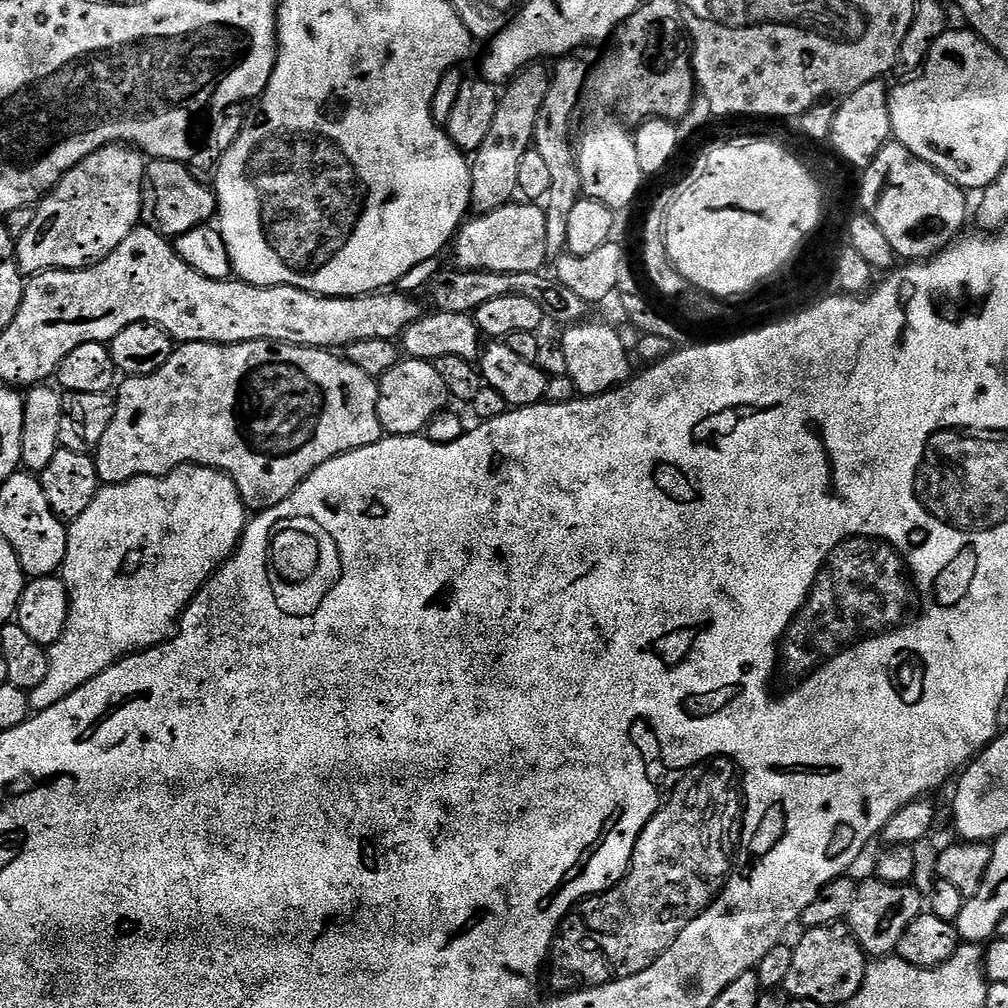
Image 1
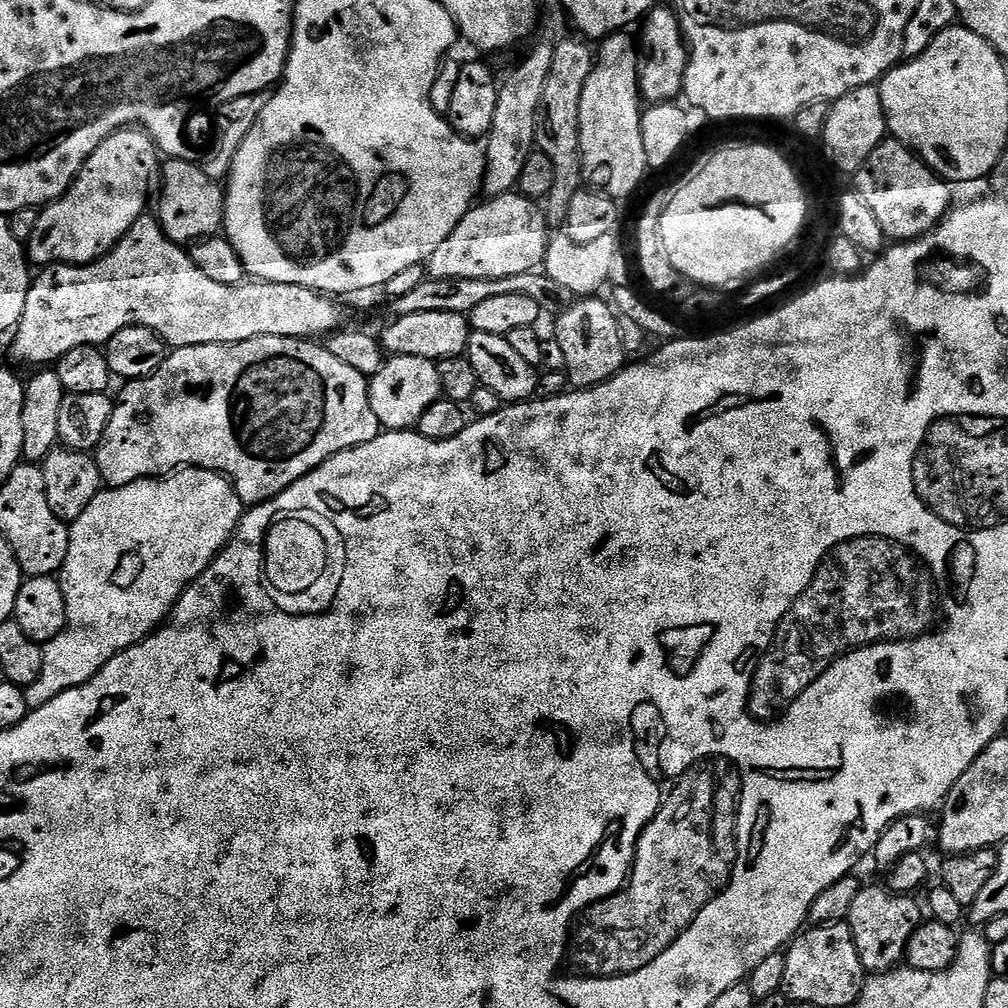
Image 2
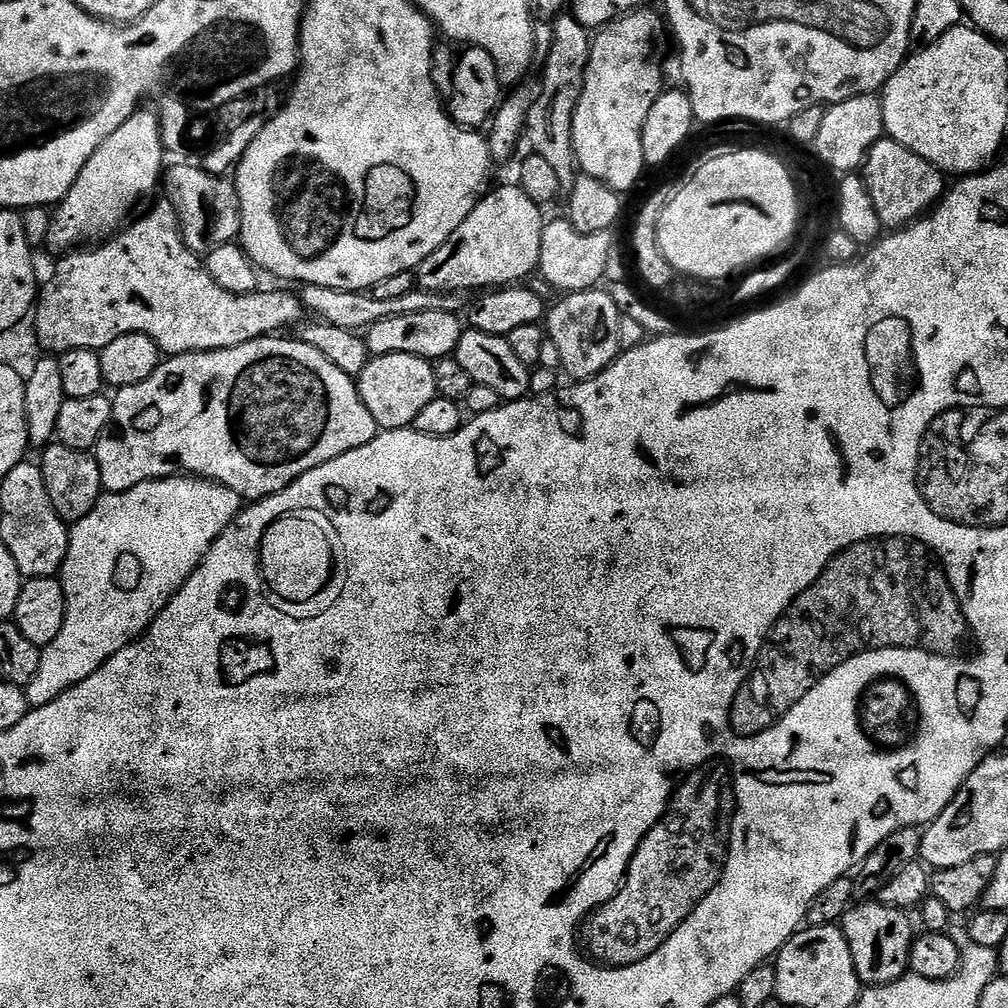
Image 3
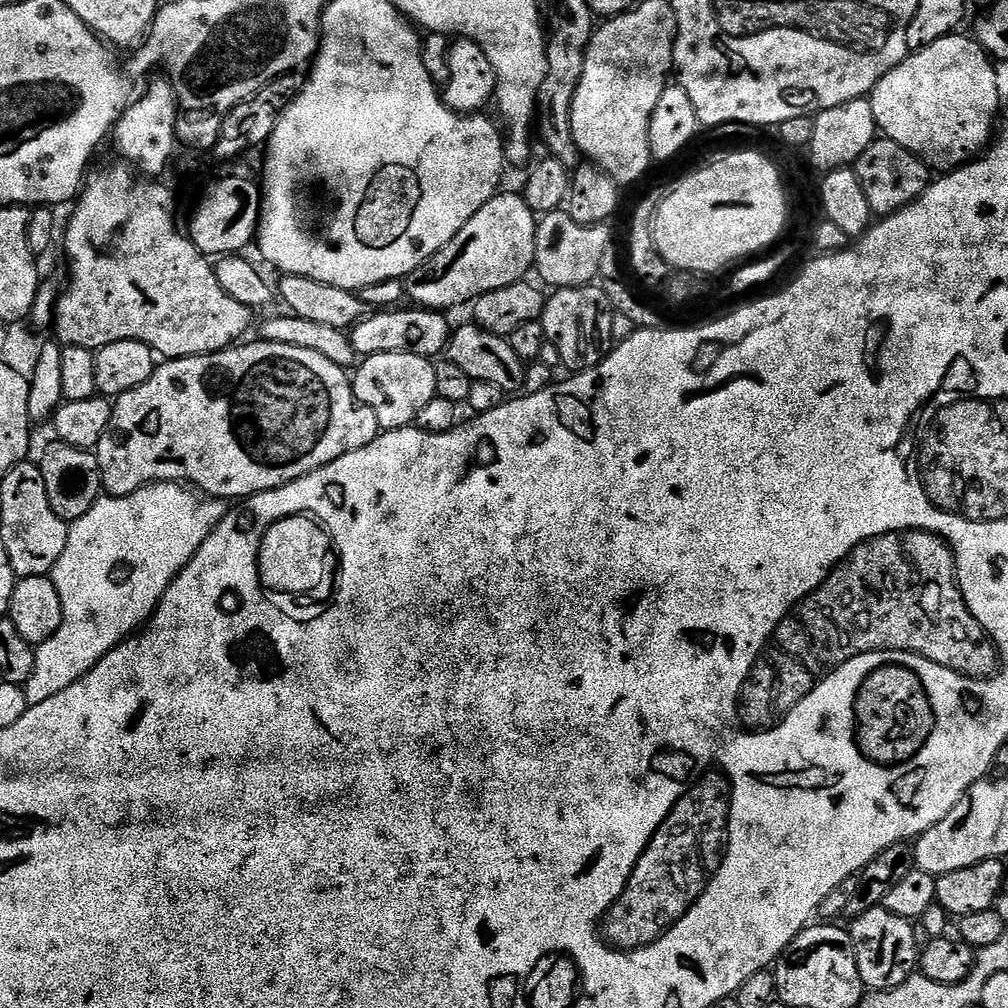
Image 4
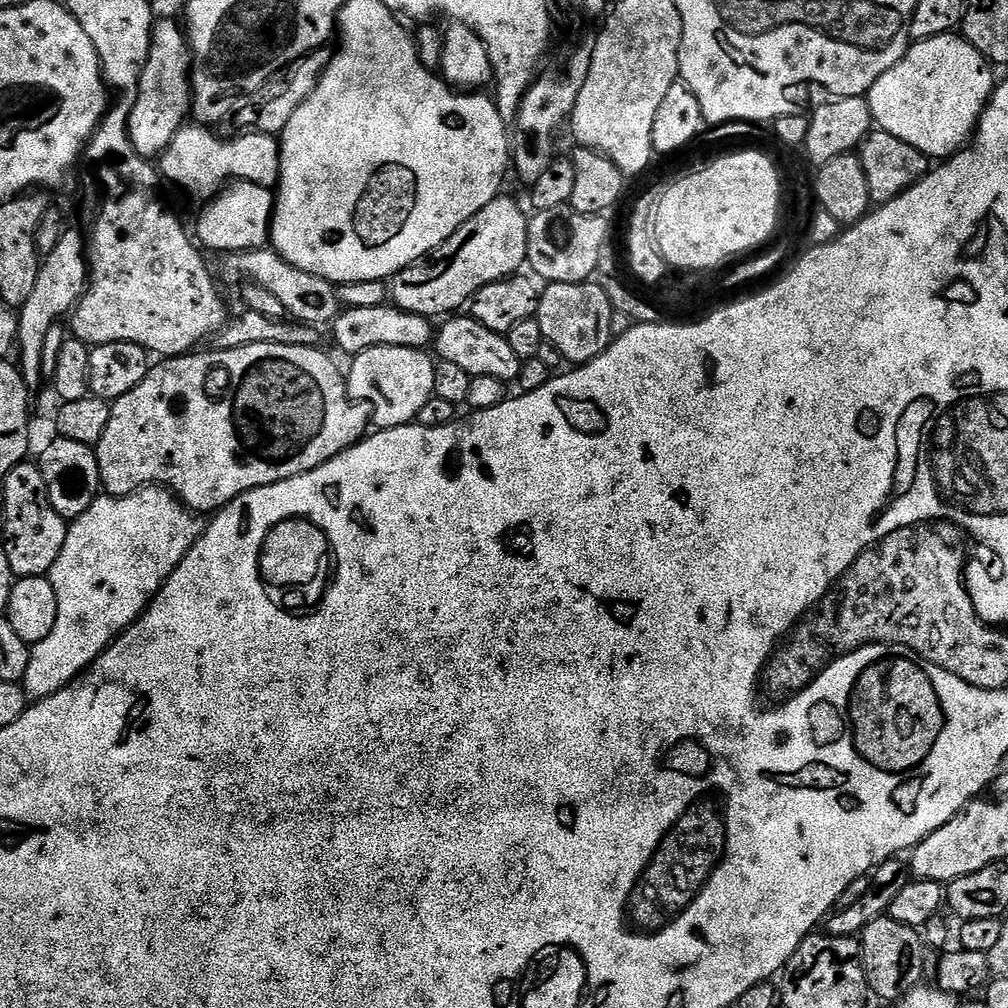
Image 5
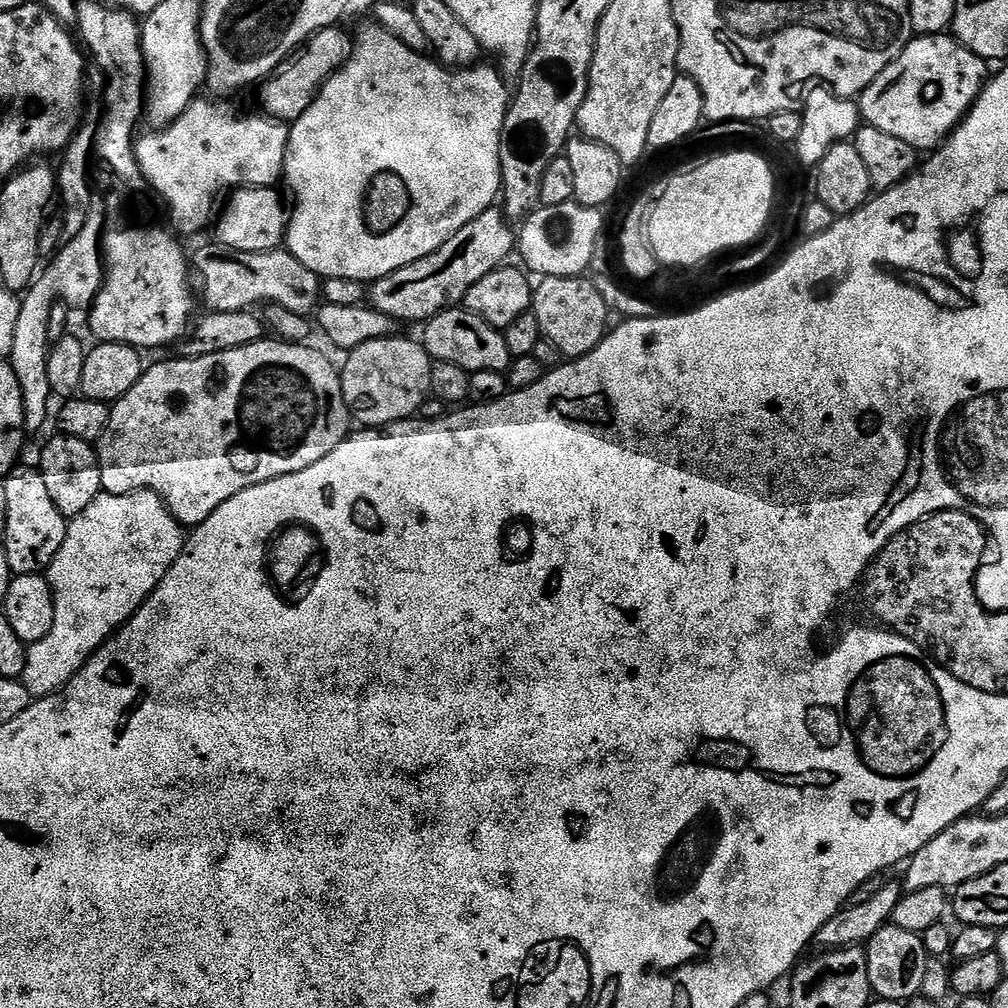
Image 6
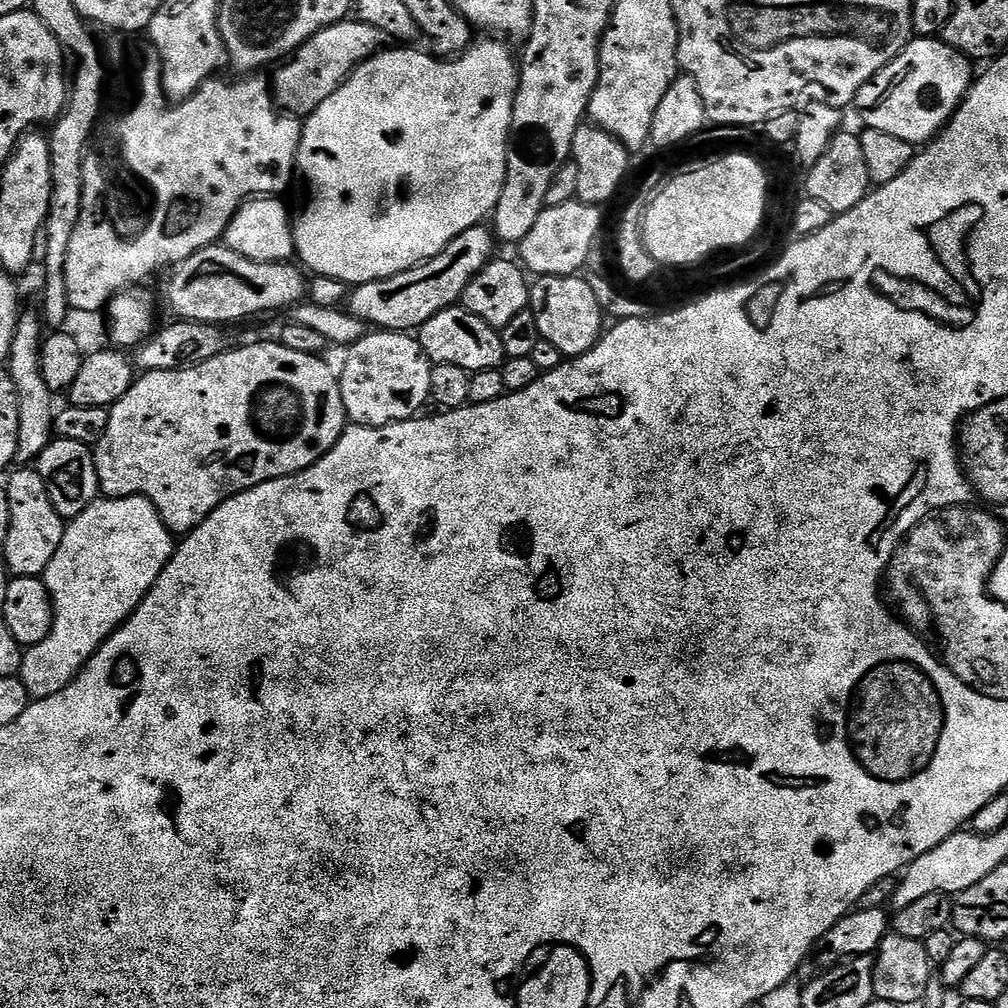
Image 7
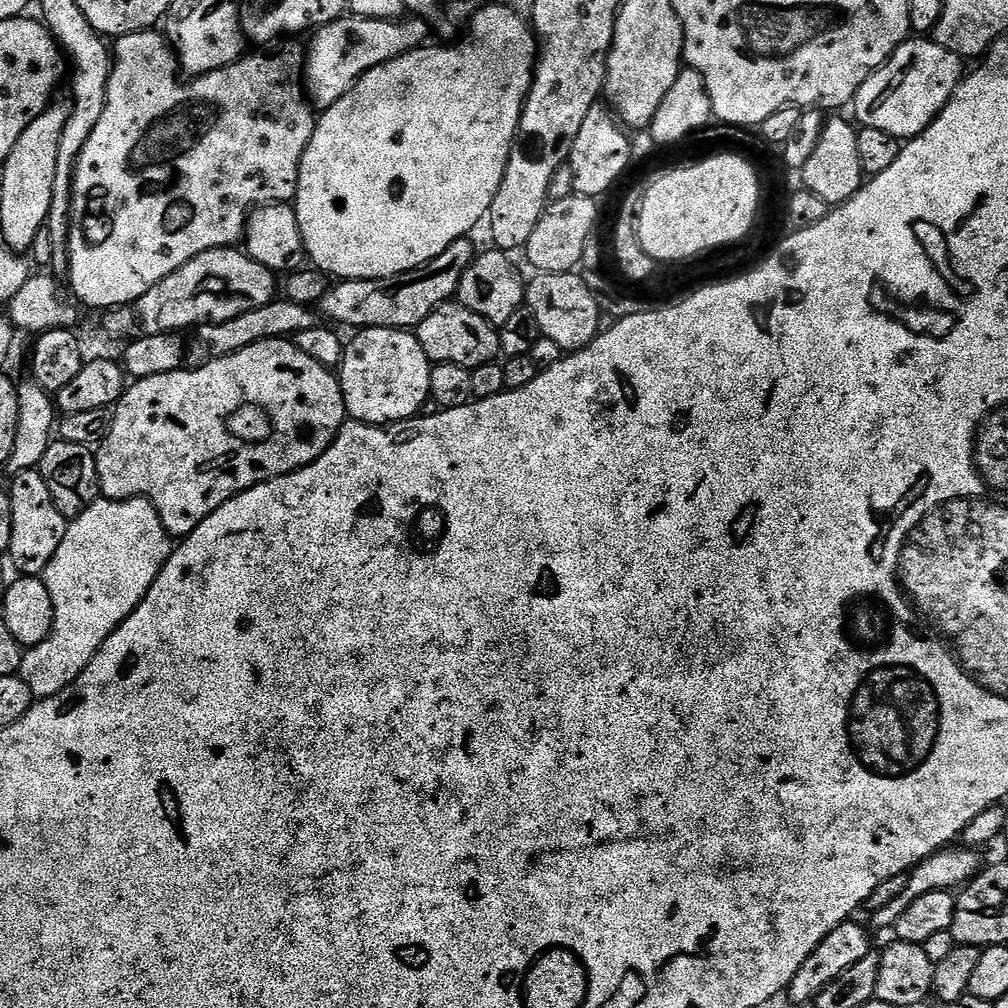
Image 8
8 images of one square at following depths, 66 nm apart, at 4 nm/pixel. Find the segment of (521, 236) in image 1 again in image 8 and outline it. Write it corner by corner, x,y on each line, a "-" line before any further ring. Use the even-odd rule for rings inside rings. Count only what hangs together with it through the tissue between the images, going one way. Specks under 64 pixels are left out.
471,239
454,242
438,258
421,268
403,272
401,276
391,276
385,280
340,280
333,283
328,293
318,303
324,311
325,321
333,325
345,324
351,330
365,328
402,328
415,330
434,310
449,303
456,296
462,274
472,265

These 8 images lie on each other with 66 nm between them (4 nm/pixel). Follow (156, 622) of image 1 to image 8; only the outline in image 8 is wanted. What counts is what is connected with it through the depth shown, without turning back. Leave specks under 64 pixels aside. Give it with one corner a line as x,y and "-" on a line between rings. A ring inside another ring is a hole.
97,498
81,516
75,517
66,530
66,538
58,546
50,566
43,574
46,590
50,590
50,602
54,602
54,626
52,633
38,646
27,649
22,658
19,676
30,686
33,697
53,696
66,690
100,652
102,642
114,634
122,621
140,603
154,586
162,566
172,556
173,537
164,528
158,510
149,500
105,500

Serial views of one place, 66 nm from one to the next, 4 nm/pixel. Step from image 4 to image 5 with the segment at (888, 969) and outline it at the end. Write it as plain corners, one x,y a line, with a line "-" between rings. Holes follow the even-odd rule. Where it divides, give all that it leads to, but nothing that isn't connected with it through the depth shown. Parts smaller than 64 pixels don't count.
880,916
870,926
866,926
858,937
860,941
860,959
864,962
864,973
868,979
868,991
873,997
880,1000
898,1002
910,990
921,987
924,976
924,952
926,945
921,933
910,926
902,926
902,922
894,922
891,916

